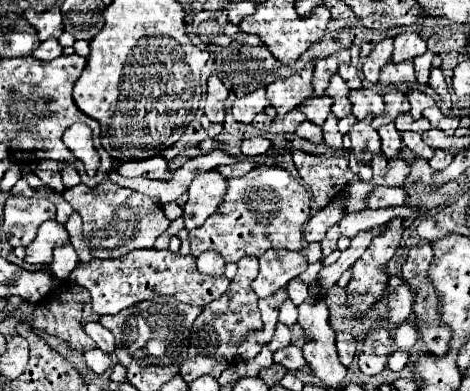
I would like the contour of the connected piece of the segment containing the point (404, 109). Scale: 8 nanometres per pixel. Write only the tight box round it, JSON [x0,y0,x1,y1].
[373,91,409,129]

